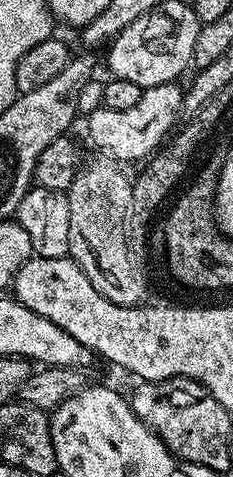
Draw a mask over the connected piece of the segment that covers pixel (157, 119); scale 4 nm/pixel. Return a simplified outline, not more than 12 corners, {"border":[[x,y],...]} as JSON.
{"border":[[176,82],[144,89],[130,110],[85,119],[118,162],[146,160],[182,114]]}

